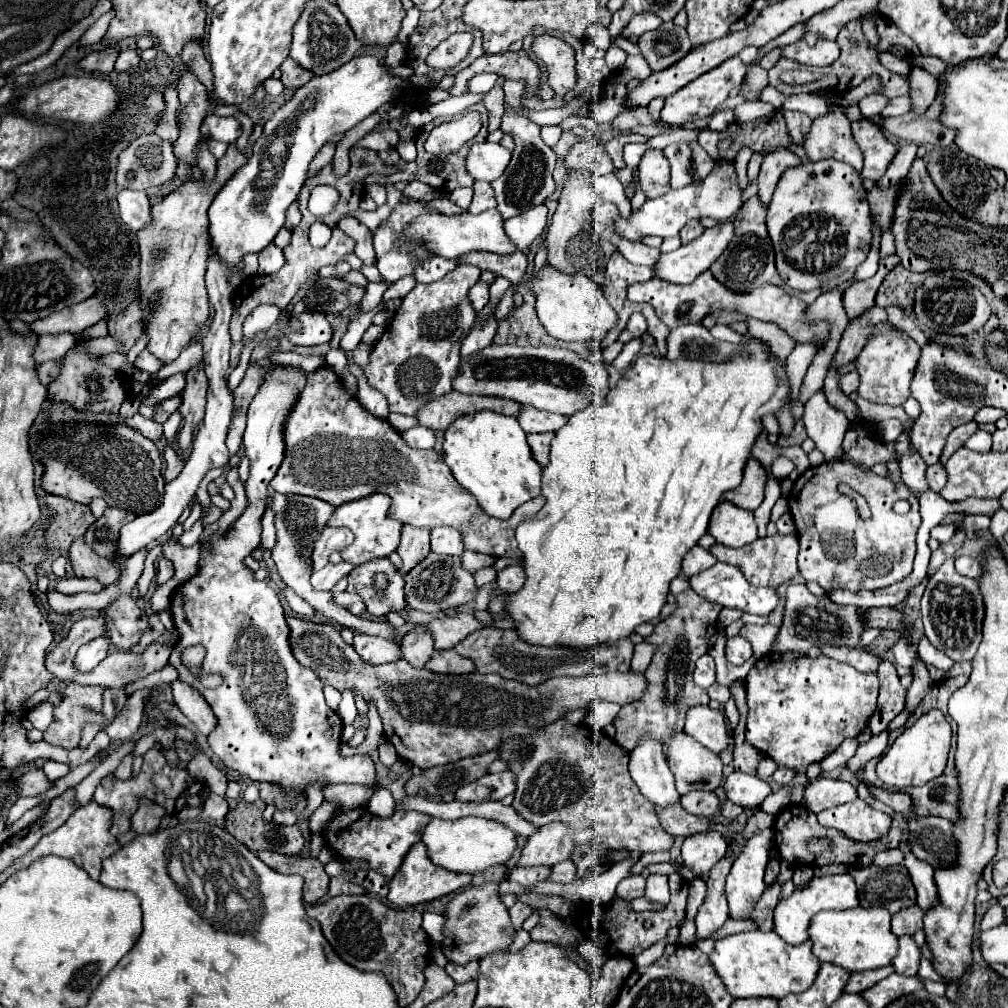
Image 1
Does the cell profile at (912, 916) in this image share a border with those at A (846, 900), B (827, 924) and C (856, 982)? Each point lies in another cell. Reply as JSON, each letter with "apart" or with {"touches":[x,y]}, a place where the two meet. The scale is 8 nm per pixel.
{"A":"apart","B":{"touches":[890,928]},"C":"apart"}

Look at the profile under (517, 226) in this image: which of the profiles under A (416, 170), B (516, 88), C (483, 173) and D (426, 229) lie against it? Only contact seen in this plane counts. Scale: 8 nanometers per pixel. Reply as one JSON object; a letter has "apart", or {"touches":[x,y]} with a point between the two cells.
{"A":"apart","B":{"touches":[524,210]},"C":"apart","D":{"touches":[508,236]}}

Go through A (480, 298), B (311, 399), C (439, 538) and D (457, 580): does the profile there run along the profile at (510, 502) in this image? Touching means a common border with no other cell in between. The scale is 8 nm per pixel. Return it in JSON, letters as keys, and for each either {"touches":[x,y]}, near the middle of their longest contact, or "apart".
{"A":"apart","B":{"touches":[476,498]},"C":"apart","D":"apart"}

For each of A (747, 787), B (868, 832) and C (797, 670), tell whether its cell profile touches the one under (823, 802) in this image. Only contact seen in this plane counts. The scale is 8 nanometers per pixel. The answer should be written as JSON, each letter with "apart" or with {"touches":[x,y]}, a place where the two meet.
{"A":"apart","B":{"touches":[836,806]},"C":{"touches":[803,794]}}

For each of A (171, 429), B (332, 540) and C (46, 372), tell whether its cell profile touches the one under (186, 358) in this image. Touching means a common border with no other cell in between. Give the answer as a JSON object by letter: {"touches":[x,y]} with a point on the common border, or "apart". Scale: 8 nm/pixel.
{"A":"apart","B":"apart","C":"apart"}

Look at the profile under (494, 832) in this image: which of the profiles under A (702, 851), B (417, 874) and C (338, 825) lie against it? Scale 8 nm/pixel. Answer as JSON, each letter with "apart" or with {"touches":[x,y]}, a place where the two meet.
{"A":"apart","B":{"touches":[441,867]},"C":{"touches":[424,828]}}

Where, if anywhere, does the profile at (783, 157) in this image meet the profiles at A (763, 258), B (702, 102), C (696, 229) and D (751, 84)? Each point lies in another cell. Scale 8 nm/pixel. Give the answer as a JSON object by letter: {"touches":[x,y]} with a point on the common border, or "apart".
{"A":{"touches":[760,202]},"B":"apart","C":"apart","D":"apart"}

